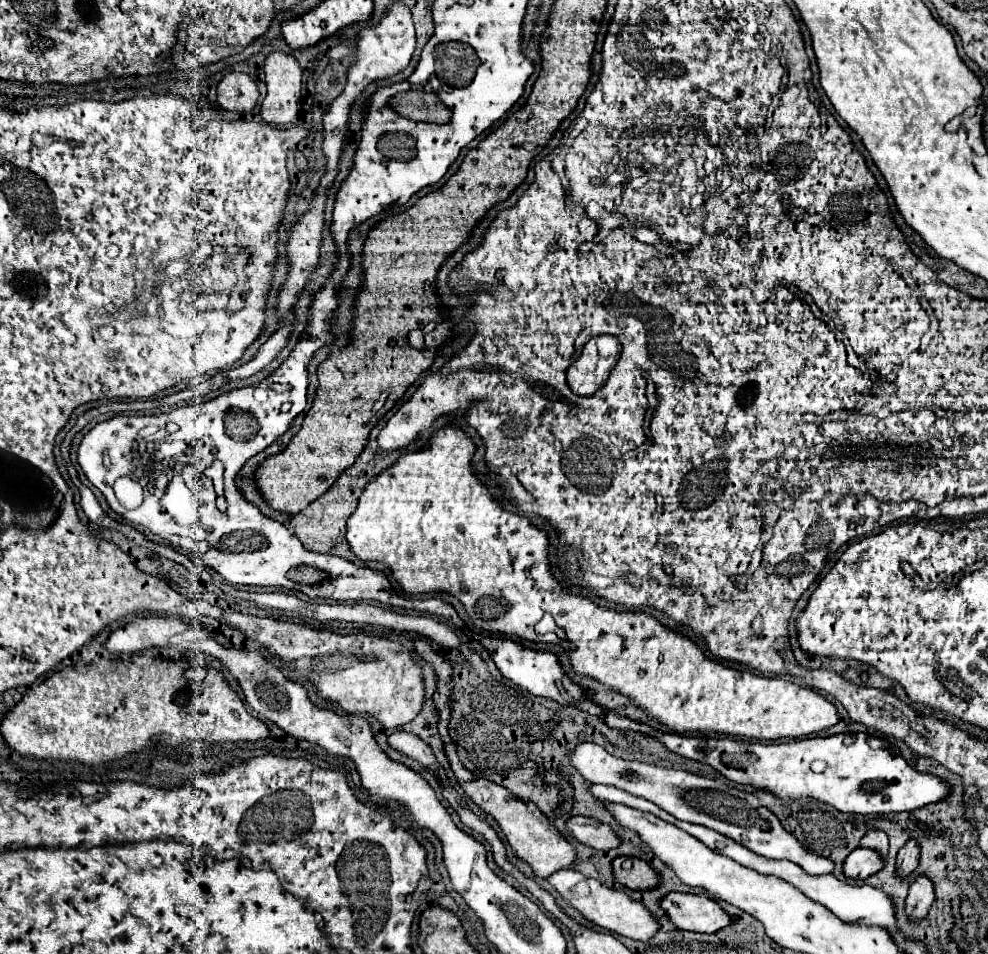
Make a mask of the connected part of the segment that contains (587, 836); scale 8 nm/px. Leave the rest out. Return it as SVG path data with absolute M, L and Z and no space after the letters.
M573 817L567 821L571 833L577 841L593 847L593 849L615 849L621 839L617 833L607 825L591 817Z

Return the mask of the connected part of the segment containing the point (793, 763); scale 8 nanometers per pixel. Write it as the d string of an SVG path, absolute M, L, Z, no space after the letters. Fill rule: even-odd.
M841 733L833 737L811 737L811 739L799 739L799 741L789 741L789 743L743 743L735 741L729 737L723 739L711 739L711 737L685 737L685 735L673 735L673 751L683 753L687 759L707 759L703 763L715 765L719 773L723 773L727 779L735 783L751 783L755 787L763 787L773 791L781 799L801 799L801 797L813 797L817 801L829 803L837 807L843 813L859 813L859 815L869 815L869 813L901 813L901 811L913 811L931 803L939 803L949 797L951 787L943 779L935 777L933 773L919 773L915 771L901 755L893 755L887 747L873 749L869 745L869 739L873 735L869 733ZM871 781L881 781L885 787L879 791L867 791L865 783Z

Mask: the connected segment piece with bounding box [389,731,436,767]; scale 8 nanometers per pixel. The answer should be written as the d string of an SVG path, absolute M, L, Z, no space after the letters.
M395 731L395 733L389 737L389 745L391 745L393 749L397 749L397 751L401 751L401 753L408 757L417 760L424 767L429 767L436 761L431 748L423 739L419 739L419 737L413 735L413 733Z

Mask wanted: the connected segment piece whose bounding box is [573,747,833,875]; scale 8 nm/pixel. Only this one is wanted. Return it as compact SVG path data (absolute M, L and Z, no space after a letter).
M597 747L595 751L587 749L575 749L573 751L575 765L579 773L589 783L603 783L619 787L631 795L653 799L655 805L671 813L673 817L679 817L681 821L689 823L703 823L709 829L715 829L723 835L729 835L733 841L743 843L753 853L769 857L769 859L789 859L803 867L809 875L823 875L833 871L833 861L815 853L809 853L793 833L789 833L777 815L769 811L765 805L759 803L759 799L753 793L739 791L735 787L729 787L721 779L707 779L697 777L689 771L679 769L665 769L657 765L647 765L639 761L625 761L609 755L605 749Z

